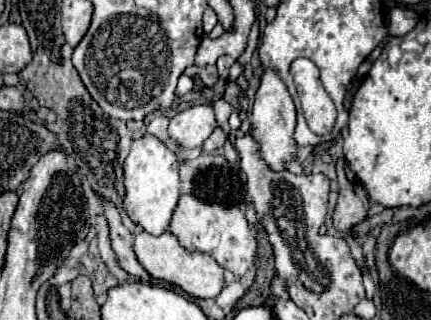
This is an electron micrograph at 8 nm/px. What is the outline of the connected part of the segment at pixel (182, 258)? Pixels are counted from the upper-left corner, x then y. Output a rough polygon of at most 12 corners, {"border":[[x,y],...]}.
{"border":[[134,236],[138,262],[152,278],[196,298],[224,288],[220,264],[188,252],[176,236]]}

